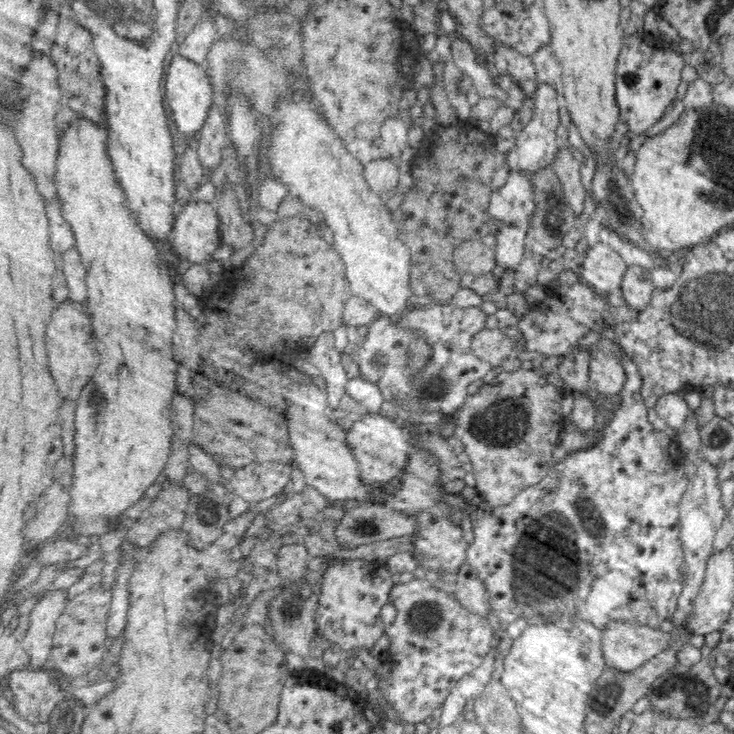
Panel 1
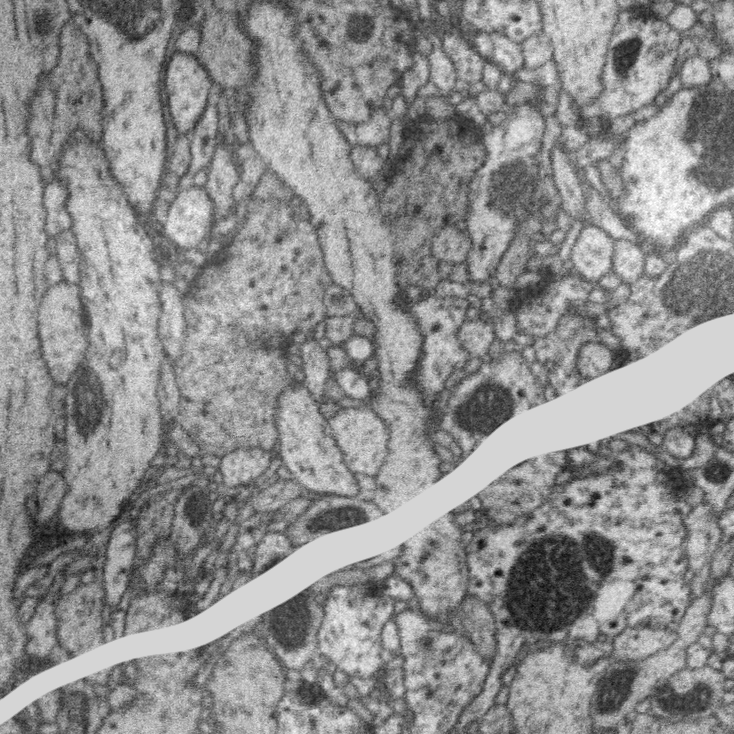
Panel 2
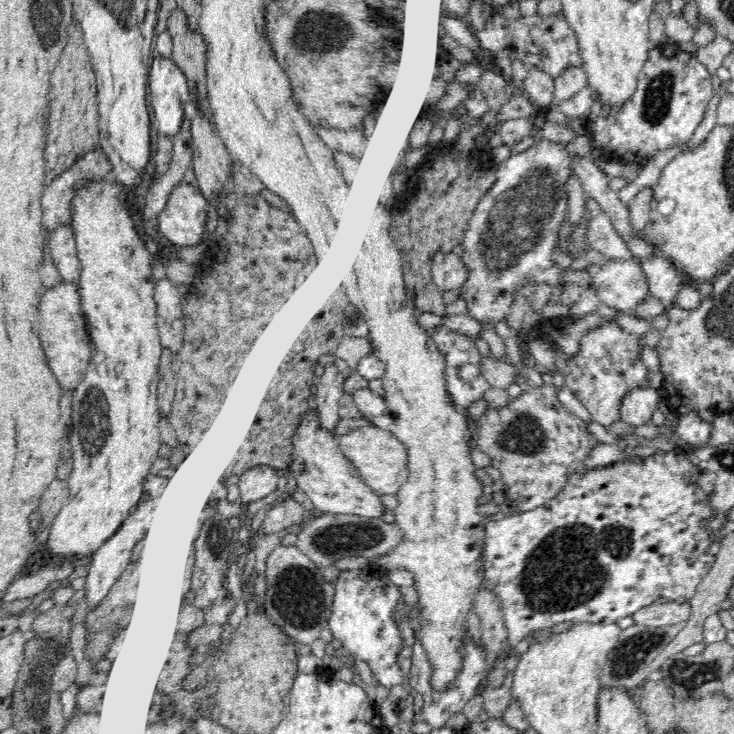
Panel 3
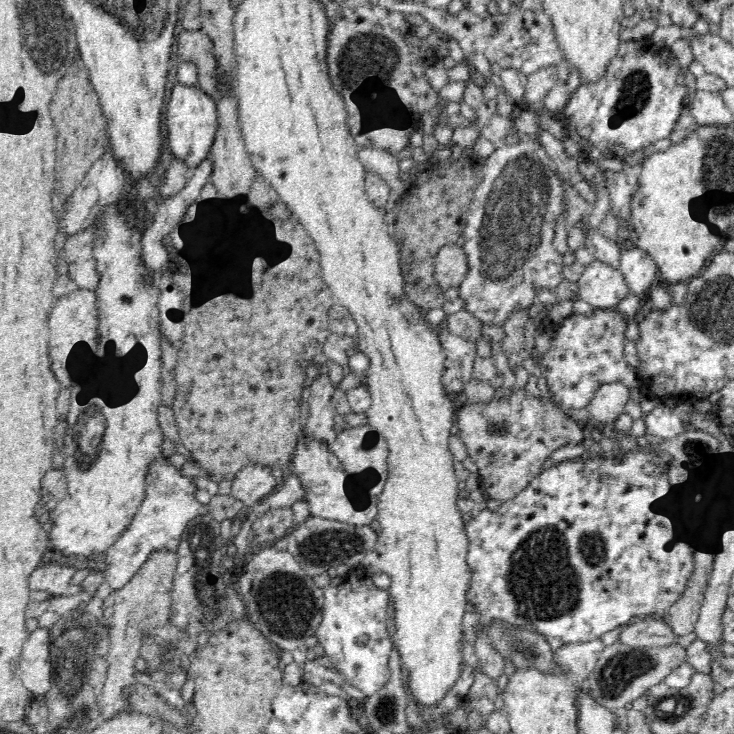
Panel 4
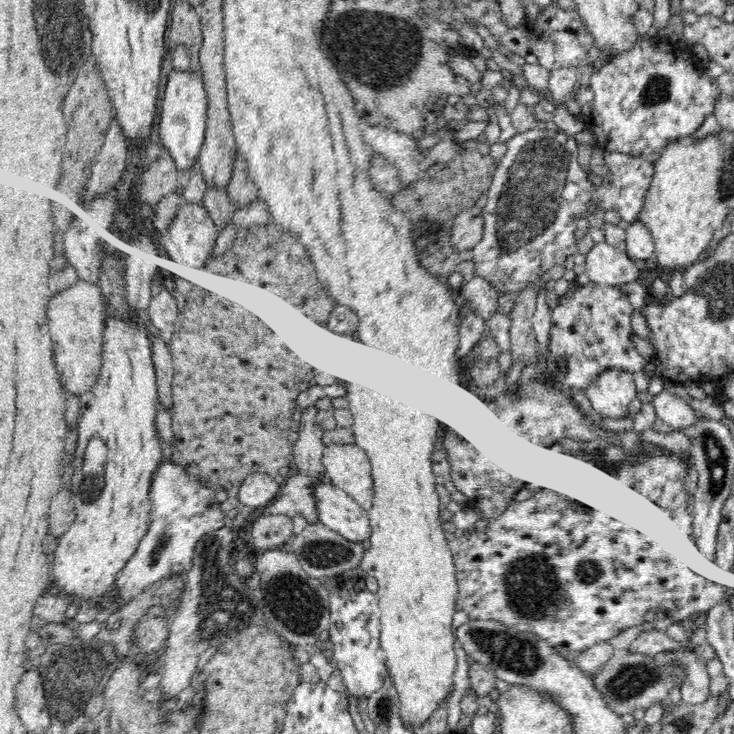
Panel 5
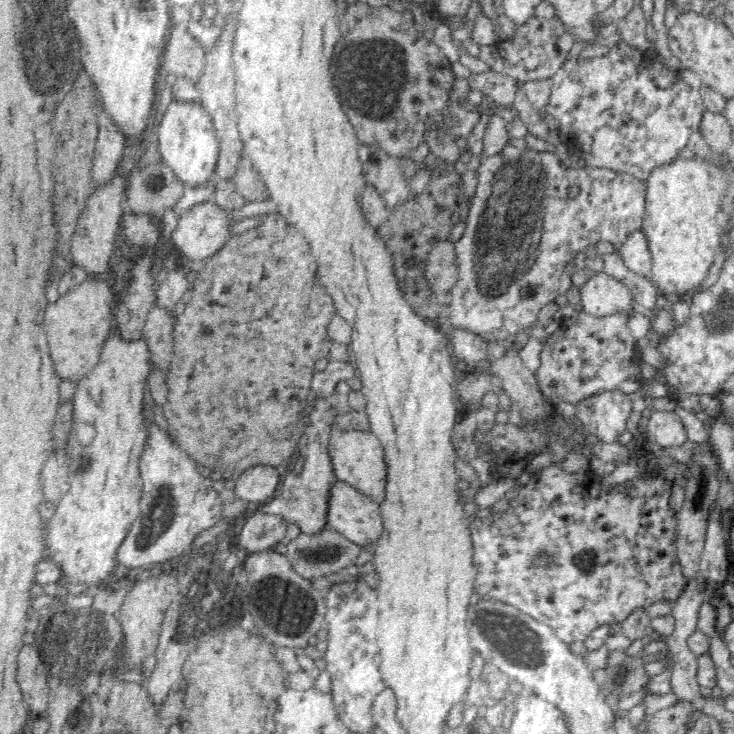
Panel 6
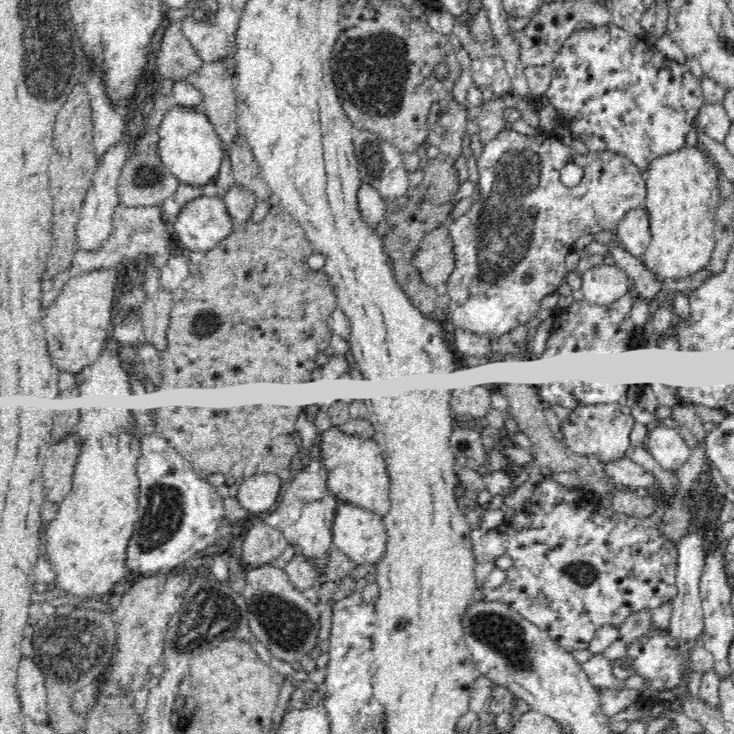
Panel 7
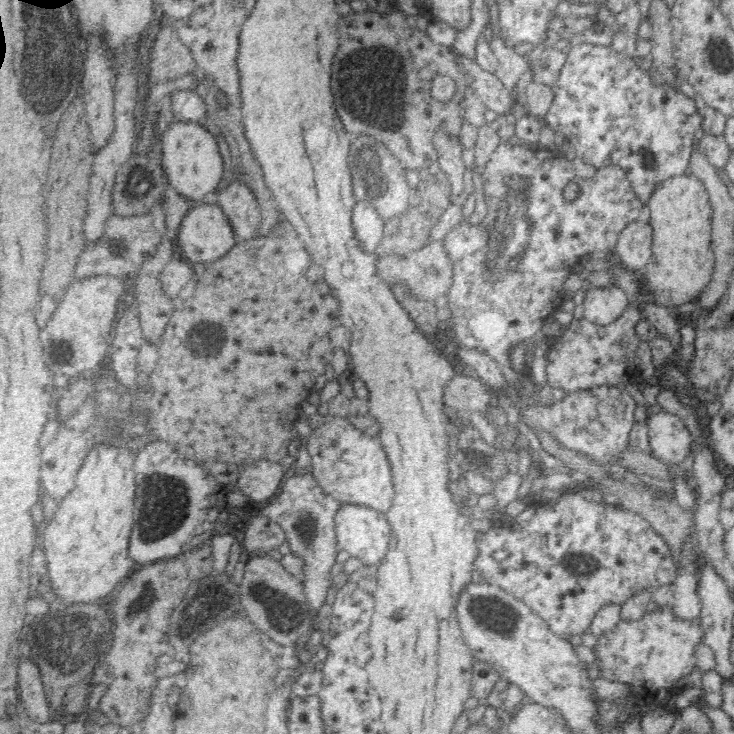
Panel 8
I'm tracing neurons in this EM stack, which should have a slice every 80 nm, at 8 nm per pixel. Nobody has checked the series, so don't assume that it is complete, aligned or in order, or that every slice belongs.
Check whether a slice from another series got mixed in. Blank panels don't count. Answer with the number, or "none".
none

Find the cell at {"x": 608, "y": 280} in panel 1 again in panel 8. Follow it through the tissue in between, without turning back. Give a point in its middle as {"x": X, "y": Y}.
{"x": 602, "y": 306}

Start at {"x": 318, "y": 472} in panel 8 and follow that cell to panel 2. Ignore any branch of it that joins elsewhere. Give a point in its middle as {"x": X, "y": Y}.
{"x": 363, "y": 436}

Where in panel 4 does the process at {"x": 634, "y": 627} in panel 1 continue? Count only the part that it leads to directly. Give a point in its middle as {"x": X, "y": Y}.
{"x": 649, "y": 635}

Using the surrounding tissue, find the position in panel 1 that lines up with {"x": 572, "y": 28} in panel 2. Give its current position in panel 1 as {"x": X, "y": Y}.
{"x": 579, "y": 52}

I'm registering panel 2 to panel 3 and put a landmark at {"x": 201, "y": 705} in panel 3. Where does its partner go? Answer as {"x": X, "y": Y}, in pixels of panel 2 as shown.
{"x": 190, "y": 712}

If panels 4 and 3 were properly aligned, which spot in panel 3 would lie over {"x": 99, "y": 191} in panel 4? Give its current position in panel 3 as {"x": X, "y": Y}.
{"x": 89, "y": 175}

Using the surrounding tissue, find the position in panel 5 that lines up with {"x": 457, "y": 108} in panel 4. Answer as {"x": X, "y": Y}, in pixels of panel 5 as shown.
{"x": 484, "y": 95}

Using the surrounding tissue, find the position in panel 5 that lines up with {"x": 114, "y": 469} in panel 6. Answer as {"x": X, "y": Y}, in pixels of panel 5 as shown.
{"x": 121, "y": 493}

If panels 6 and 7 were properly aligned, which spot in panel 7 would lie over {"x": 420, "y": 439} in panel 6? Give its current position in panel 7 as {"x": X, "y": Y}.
{"x": 420, "y": 444}

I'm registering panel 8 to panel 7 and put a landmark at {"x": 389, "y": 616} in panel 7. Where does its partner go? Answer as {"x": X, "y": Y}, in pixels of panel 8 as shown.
{"x": 388, "y": 604}

